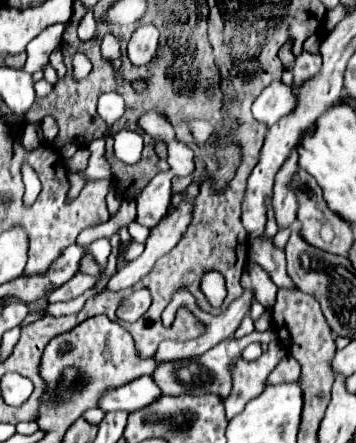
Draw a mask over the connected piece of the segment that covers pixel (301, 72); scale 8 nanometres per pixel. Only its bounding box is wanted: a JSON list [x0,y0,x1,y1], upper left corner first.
[292,52,322,84]

